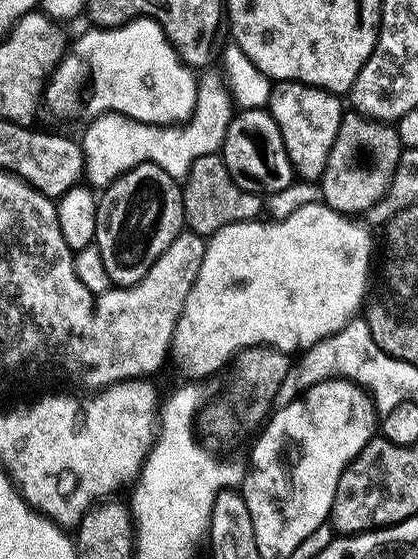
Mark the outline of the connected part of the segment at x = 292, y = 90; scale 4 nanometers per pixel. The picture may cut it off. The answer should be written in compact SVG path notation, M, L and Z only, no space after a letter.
M296 80L272 83L267 108L273 122L277 122L277 130L281 130L289 162L300 181L319 182L323 179L325 162L329 162L329 150L333 150L333 138L337 138L337 130L345 115L345 104L343 108L339 100L342 99L336 93L326 92Z

